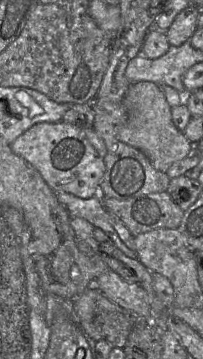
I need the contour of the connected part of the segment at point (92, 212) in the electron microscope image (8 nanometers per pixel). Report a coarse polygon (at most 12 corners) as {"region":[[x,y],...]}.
{"region":[[56,193],[71,218],[102,229],[127,257],[137,259],[111,225],[100,195]]}

